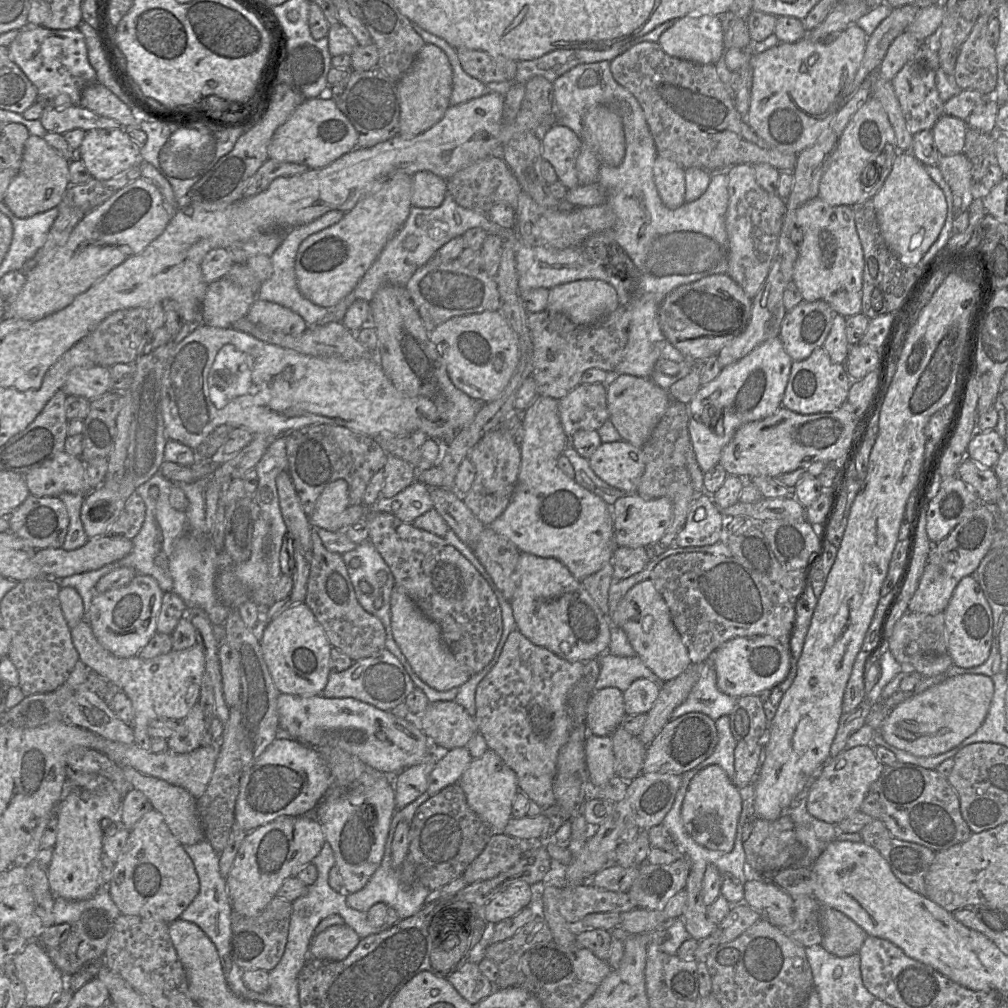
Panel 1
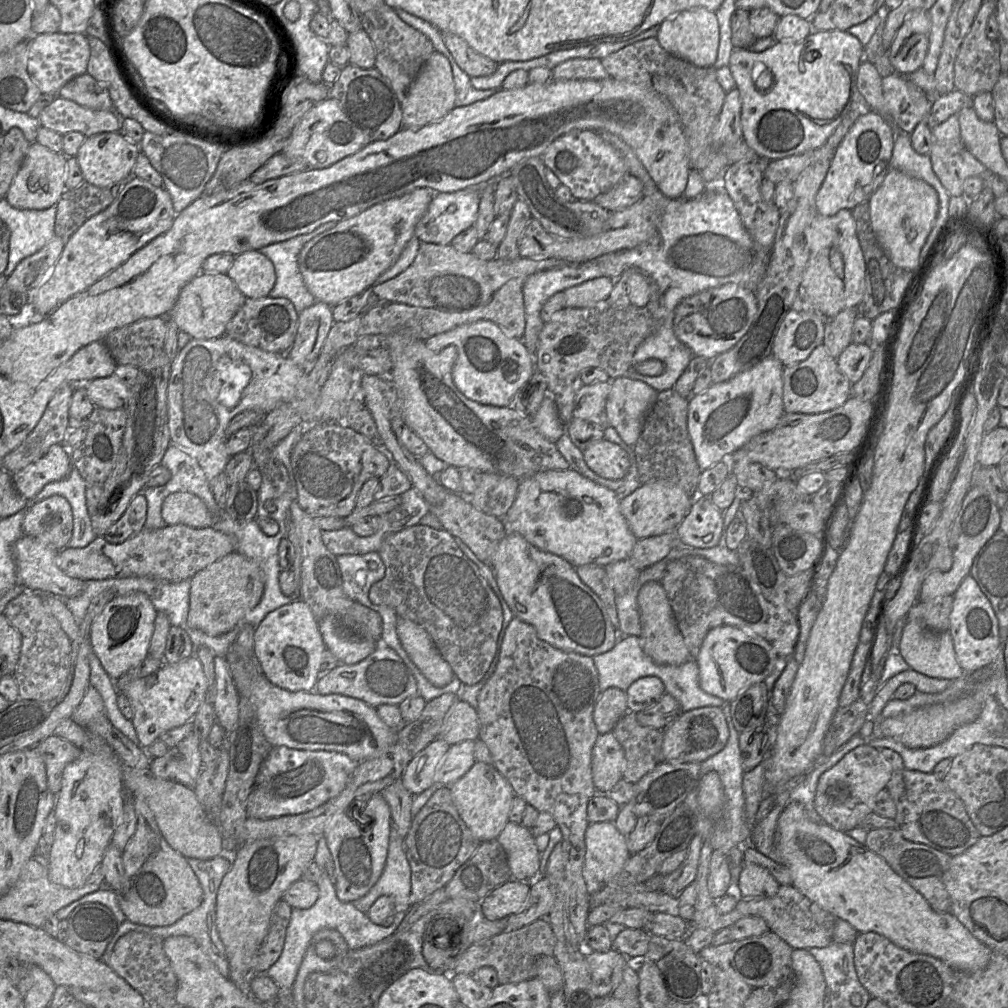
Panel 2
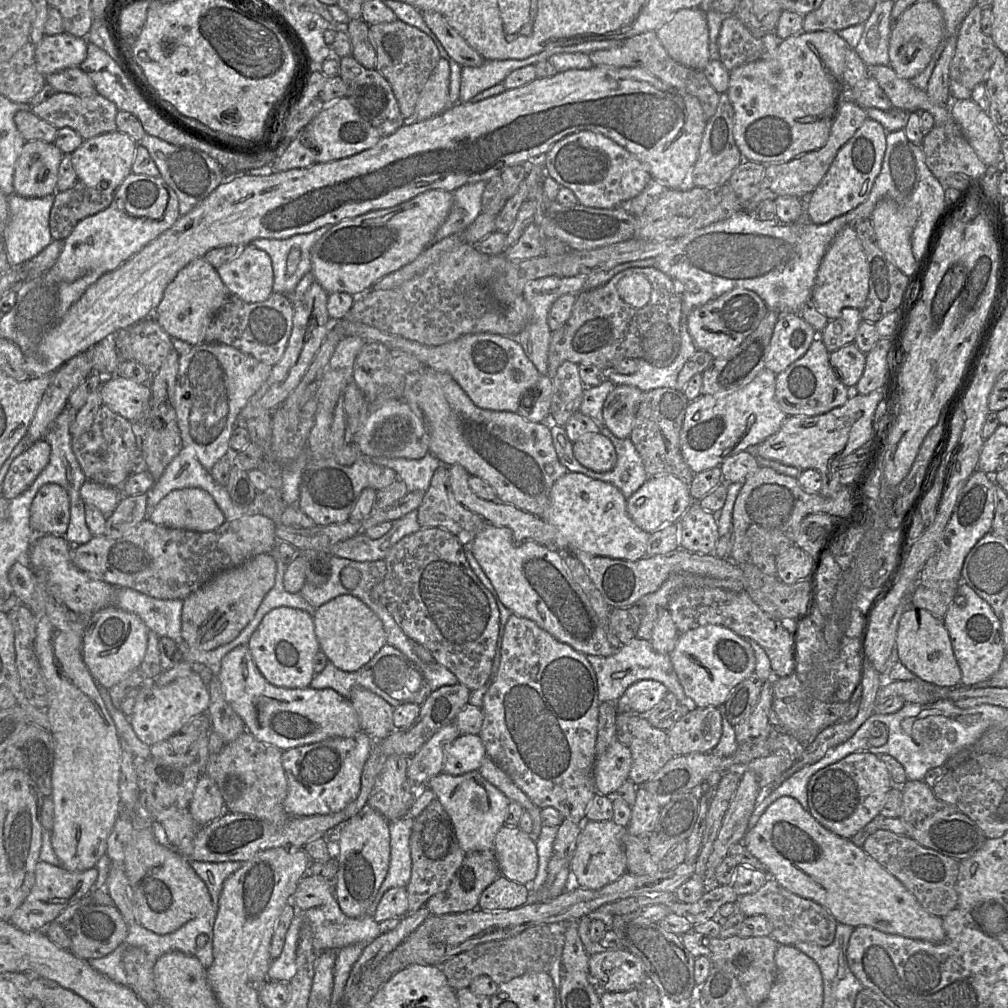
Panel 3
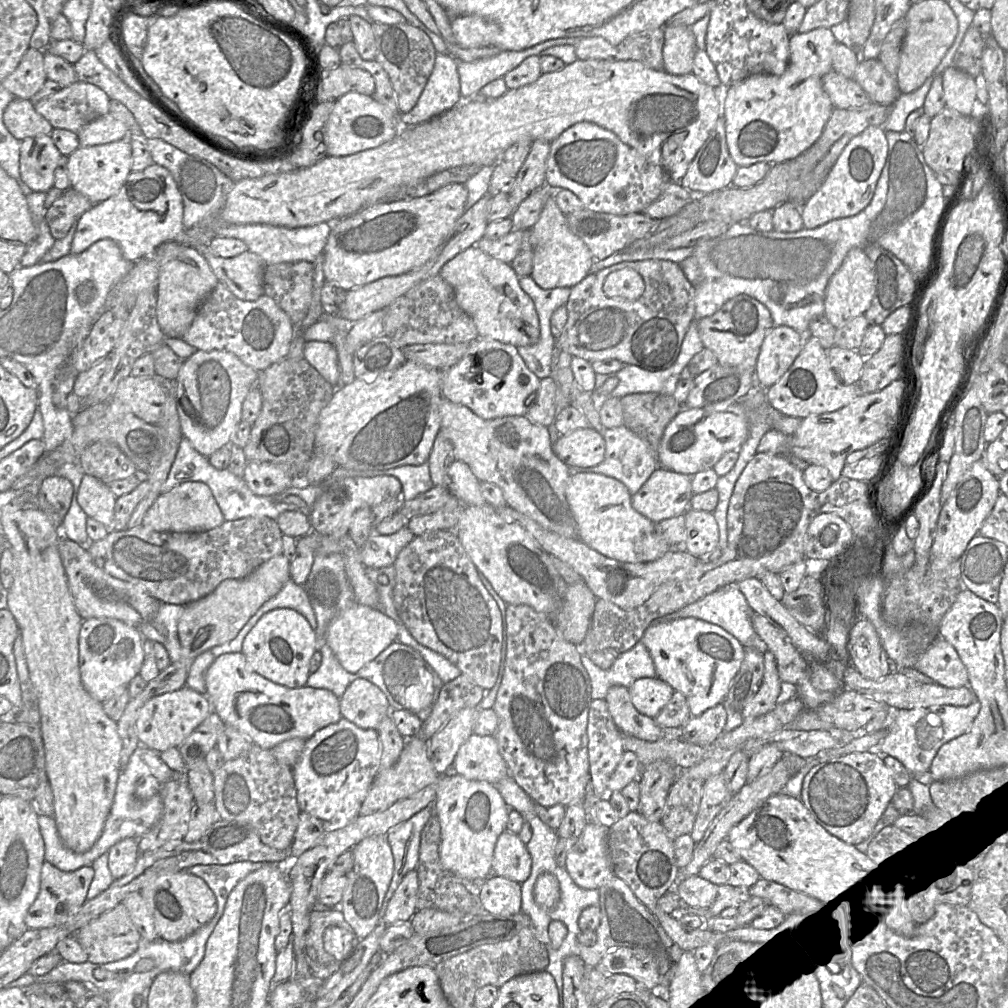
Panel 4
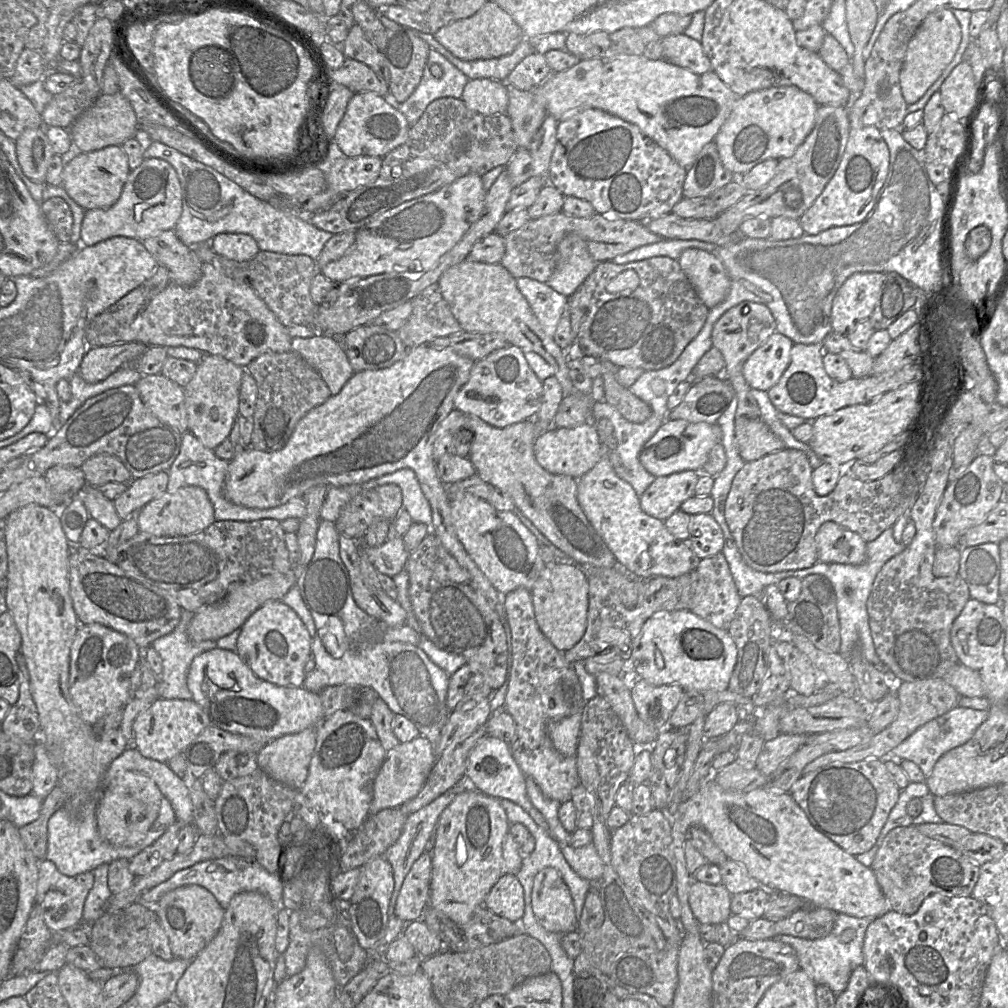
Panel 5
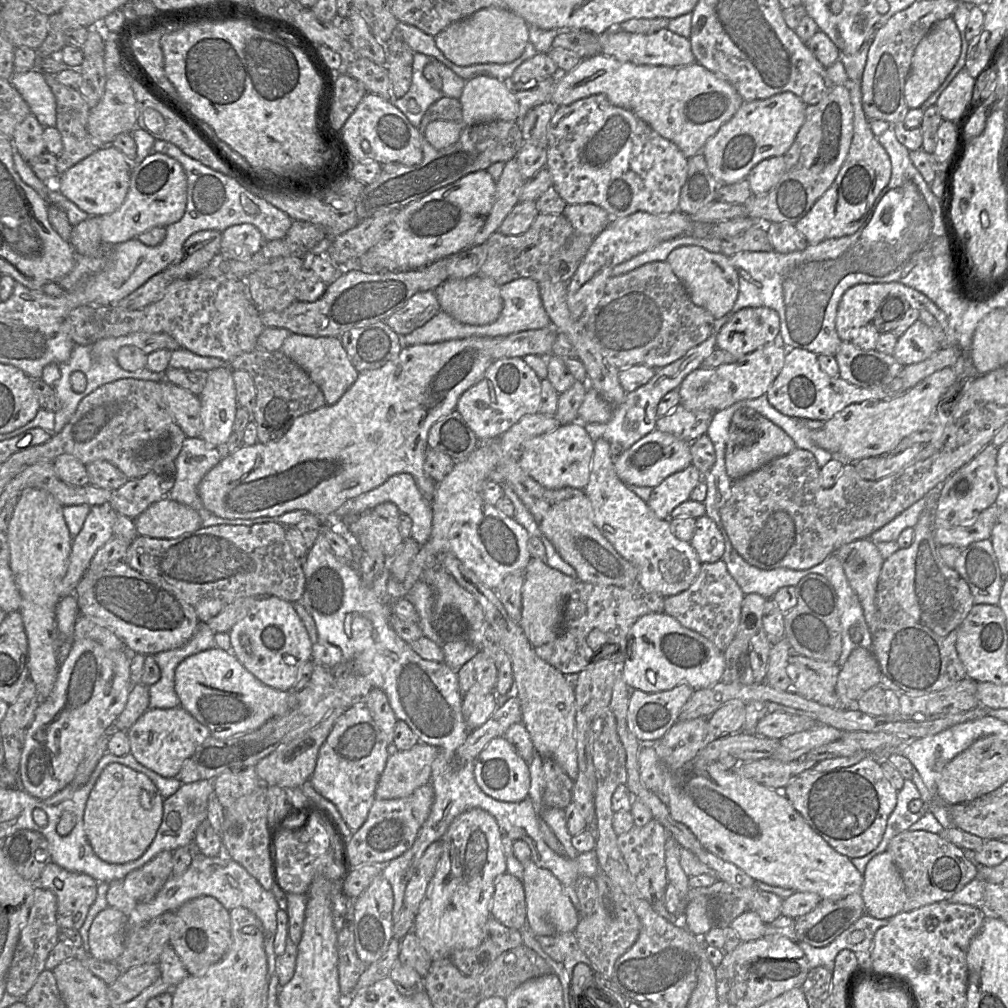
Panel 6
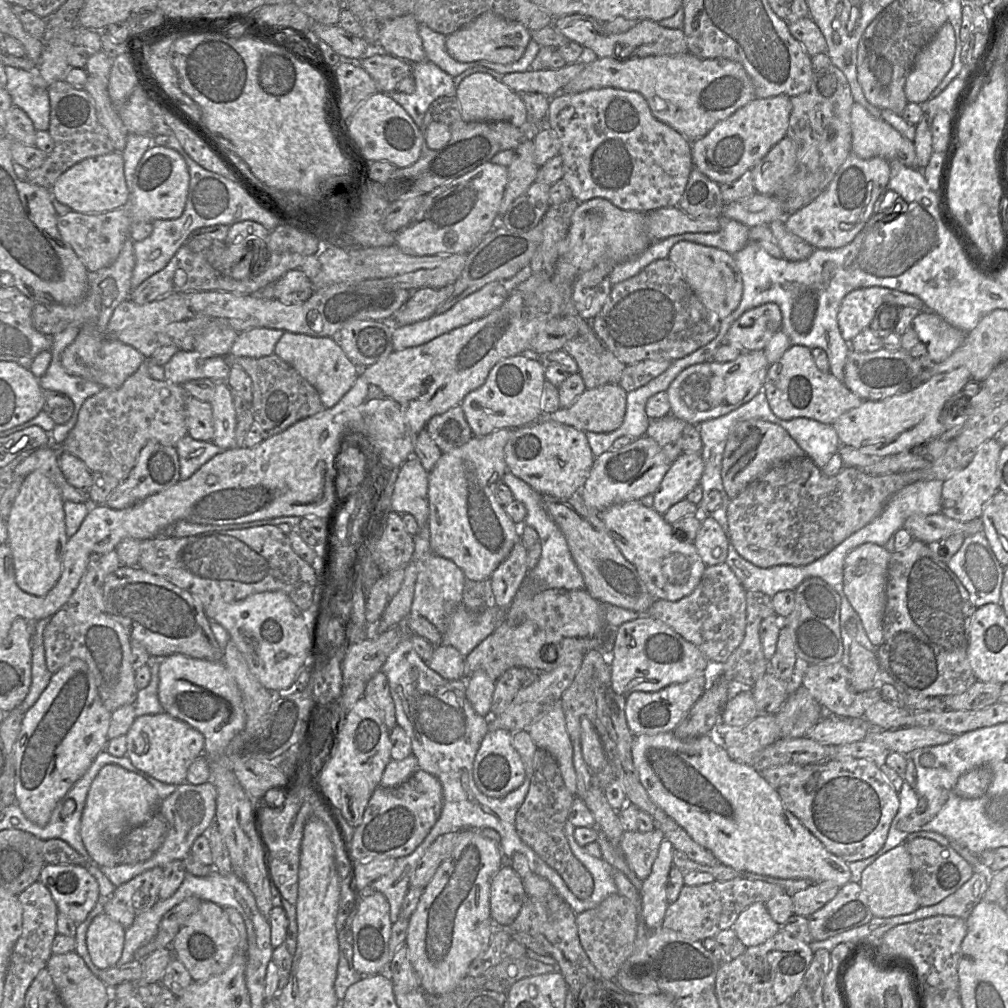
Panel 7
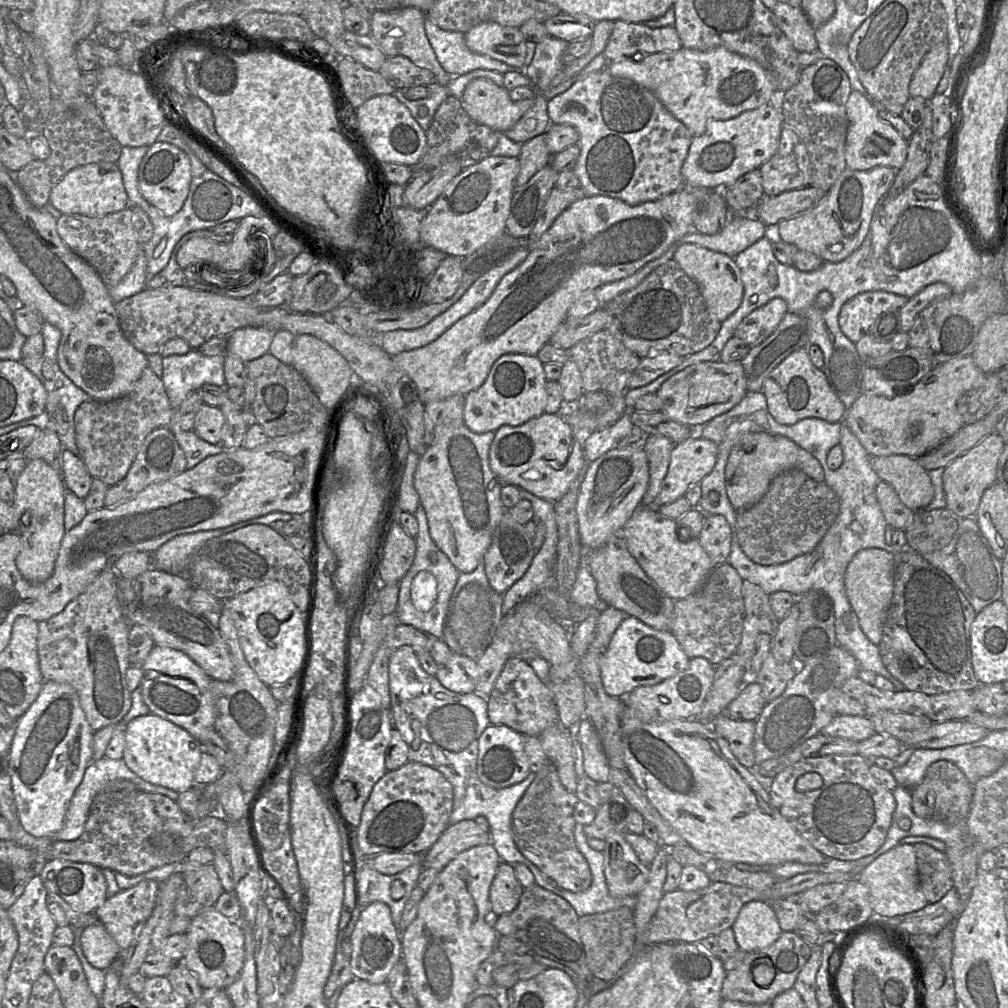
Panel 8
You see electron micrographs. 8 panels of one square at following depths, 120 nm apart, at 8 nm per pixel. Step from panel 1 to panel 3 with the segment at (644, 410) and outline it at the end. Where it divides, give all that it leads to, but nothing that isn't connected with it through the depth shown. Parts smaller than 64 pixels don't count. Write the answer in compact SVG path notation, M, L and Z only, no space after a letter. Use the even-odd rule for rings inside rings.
M617 385L606 397L602 409L603 421L617 438L629 438L643 394L636 387Z

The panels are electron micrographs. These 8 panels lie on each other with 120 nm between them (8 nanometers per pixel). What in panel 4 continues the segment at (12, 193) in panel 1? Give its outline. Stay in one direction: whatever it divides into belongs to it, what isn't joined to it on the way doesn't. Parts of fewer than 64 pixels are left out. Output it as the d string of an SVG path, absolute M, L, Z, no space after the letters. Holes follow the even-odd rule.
M50 135L28 137L21 141L20 176L32 192L47 192L54 184L54 172L62 154Z

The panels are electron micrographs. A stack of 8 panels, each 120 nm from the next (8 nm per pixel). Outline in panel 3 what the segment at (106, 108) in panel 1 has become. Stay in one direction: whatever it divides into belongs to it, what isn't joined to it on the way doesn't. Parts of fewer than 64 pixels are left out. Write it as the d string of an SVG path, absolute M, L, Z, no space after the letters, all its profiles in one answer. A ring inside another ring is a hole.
M79 67L49 74L45 80L56 92L70 93L81 97L97 93L93 81Z

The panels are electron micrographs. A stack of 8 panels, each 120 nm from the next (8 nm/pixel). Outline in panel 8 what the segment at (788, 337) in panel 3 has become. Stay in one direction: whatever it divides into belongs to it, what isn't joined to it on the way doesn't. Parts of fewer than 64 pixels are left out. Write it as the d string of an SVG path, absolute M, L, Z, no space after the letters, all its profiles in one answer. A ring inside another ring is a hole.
M741 362L697 363L665 381L656 394L661 400L660 412L683 425L701 428L715 417L731 410L745 397L747 387L744 369Z

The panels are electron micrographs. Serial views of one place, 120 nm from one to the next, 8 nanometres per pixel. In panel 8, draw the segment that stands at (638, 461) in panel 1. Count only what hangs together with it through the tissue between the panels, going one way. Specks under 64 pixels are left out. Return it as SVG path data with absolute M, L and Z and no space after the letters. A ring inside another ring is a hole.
M543 413L520 426L504 425L495 432L489 465L503 483L556 502L567 493L587 463L583 450L585 435L577 433L559 414Z

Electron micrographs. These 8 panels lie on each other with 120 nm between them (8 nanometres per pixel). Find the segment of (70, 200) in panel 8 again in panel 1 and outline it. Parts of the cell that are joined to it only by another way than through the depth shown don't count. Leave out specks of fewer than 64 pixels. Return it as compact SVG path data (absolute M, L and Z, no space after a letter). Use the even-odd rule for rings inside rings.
M123 127L92 129L77 151L91 176L98 180L117 177L134 165L138 165L141 145L131 139Z

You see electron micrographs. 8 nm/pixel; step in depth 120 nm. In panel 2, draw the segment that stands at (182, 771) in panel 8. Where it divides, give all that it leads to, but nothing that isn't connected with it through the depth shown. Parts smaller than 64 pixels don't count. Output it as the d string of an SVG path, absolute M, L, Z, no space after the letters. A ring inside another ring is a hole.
M192 654L177 663L164 663L156 673L131 682L121 693L128 697L133 706L134 729L139 745L147 752L147 748L163 733L193 721L201 705L209 698L209 685L202 663Z

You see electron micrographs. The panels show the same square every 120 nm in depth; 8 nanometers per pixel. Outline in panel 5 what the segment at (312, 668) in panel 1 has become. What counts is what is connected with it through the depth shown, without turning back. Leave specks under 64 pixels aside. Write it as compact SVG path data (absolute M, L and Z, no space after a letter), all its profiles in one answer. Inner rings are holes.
M270 600L259 607L241 626L237 654L260 679L280 687L303 687L304 667L311 654L312 638L297 613L281 600Z

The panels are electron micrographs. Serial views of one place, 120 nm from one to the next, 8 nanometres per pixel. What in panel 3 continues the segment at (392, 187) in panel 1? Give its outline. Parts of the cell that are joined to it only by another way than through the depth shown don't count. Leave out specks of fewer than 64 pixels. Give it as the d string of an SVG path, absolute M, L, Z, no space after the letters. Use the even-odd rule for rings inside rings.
M428 190L390 208L372 210L332 225L311 250L311 272L328 293L363 295L385 275L413 262L429 245L447 218L452 192Z

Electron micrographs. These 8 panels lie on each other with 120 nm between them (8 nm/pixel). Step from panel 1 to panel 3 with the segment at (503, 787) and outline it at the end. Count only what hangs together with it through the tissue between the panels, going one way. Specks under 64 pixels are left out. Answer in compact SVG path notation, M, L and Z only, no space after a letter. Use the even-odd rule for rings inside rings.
M478 770L460 776L440 773L425 787L431 789L451 818L460 848L465 853L493 850L498 831L505 825L510 800Z

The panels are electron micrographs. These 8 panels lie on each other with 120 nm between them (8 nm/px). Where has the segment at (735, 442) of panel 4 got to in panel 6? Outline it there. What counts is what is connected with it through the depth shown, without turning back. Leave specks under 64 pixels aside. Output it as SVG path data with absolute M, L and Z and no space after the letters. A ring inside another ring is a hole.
M655 429L614 457L614 468L617 476L626 485L654 488L669 475L685 469L691 462L690 443Z

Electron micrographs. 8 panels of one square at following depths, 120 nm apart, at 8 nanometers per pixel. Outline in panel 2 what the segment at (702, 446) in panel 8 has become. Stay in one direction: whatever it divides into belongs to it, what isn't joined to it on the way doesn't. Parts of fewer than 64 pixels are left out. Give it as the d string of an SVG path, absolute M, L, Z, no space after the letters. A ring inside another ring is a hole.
M658 480L642 484L630 495L623 498L620 501L620 510L630 531L639 540L666 532L674 532L688 514L692 500L677 484Z

